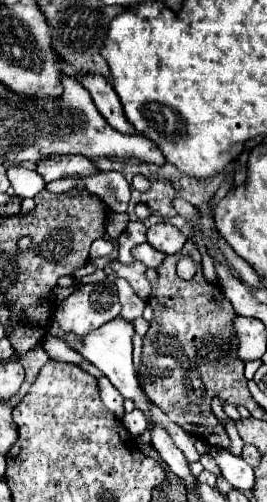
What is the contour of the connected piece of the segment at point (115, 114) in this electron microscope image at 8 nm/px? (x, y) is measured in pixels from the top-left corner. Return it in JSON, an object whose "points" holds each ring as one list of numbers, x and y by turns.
{"points":[[85,74,81,76,81,84,83,88,91,94,97,110,103,114,103,118,119,132,125,134,133,134,135,128,127,122,125,114,123,114,123,106,119,102,117,92,109,86,109,80,105,76,93,76,93,74]]}

